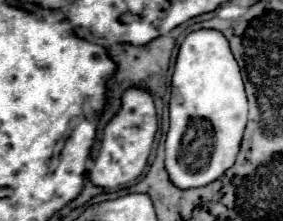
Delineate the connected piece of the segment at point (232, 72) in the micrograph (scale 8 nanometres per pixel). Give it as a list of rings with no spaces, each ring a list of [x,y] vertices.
[[[198,29],[180,45],[170,95],[170,129],[166,137],[166,171],[176,187],[202,187],[232,167],[242,131],[246,127],[248,101],[240,67],[228,39],[216,29]]]

